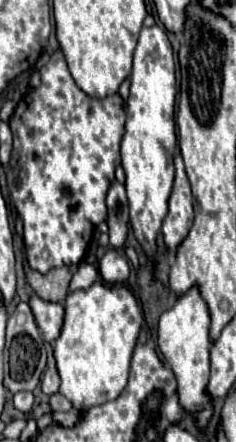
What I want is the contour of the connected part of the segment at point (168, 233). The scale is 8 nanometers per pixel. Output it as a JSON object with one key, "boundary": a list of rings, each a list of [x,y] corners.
{"boundary":[[[180,152],[174,156],[176,178],[170,194],[170,210],[162,222],[162,234],[168,250],[176,250],[176,246],[186,238],[192,228],[194,208],[192,208],[192,191],[188,176],[184,172],[184,162]]]}

